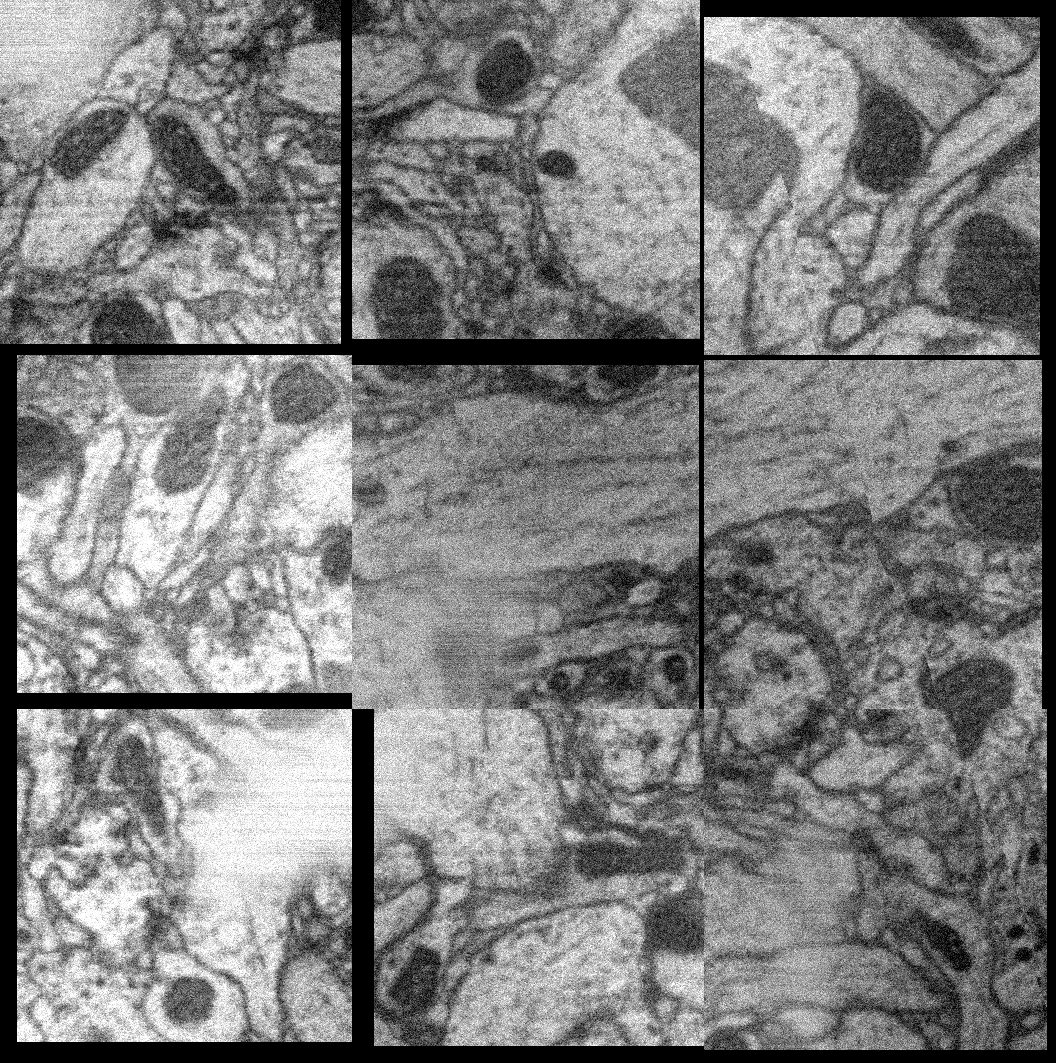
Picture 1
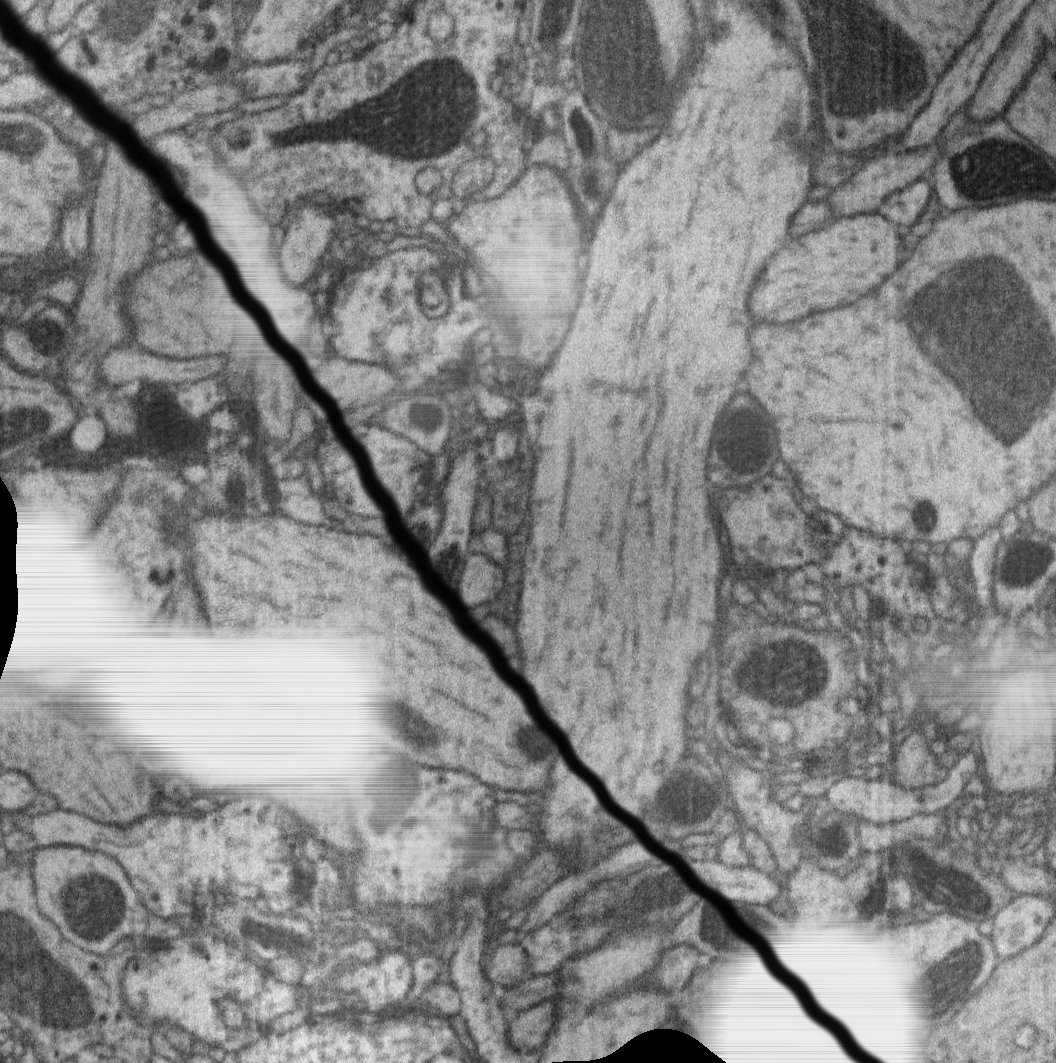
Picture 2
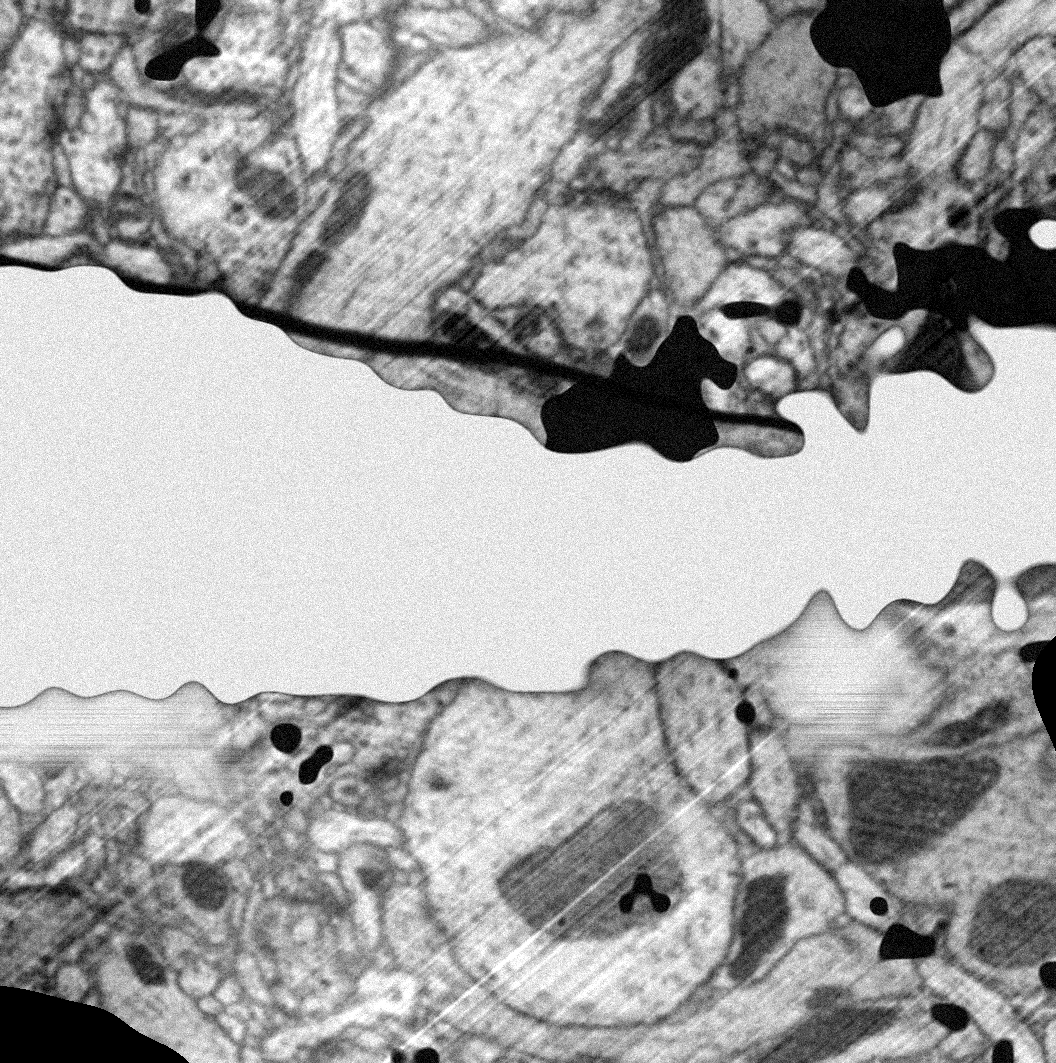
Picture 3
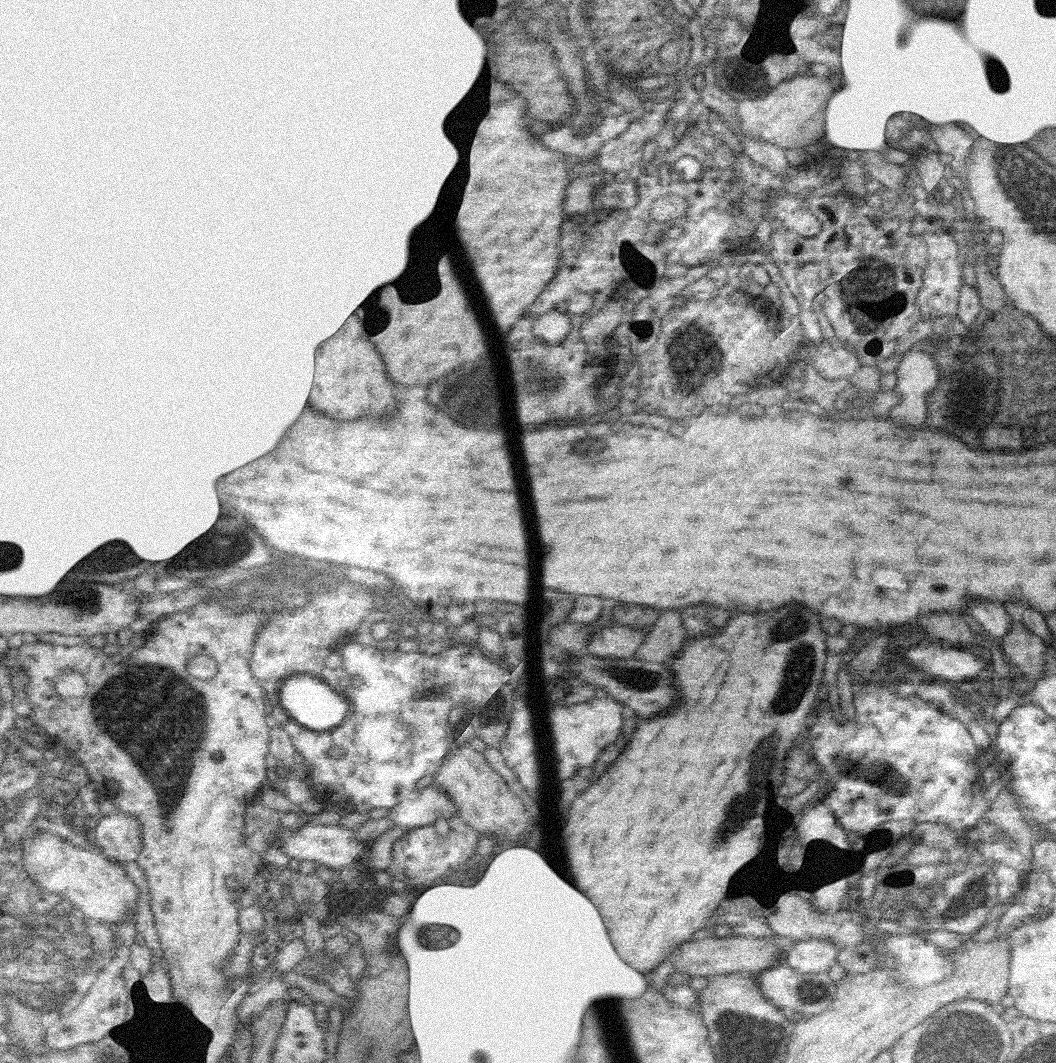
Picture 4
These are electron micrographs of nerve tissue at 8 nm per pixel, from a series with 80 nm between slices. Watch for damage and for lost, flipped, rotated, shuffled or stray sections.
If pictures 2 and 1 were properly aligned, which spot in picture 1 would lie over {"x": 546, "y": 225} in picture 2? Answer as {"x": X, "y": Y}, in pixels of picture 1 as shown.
{"x": 844, "y": 549}

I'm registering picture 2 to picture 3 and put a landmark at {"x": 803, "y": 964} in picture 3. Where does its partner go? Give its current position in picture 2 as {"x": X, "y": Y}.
{"x": 1036, "y": 121}

